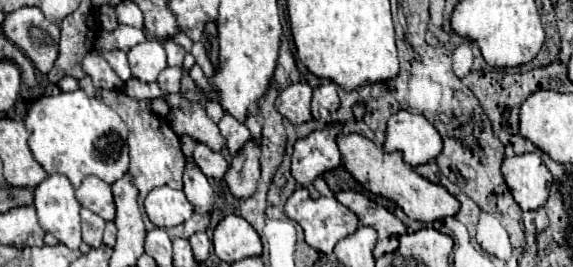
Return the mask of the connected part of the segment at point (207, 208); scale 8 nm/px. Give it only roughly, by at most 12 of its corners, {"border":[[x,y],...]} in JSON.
{"border":[[198,165],[184,171],[184,193],[198,213],[212,213],[216,191]]}

